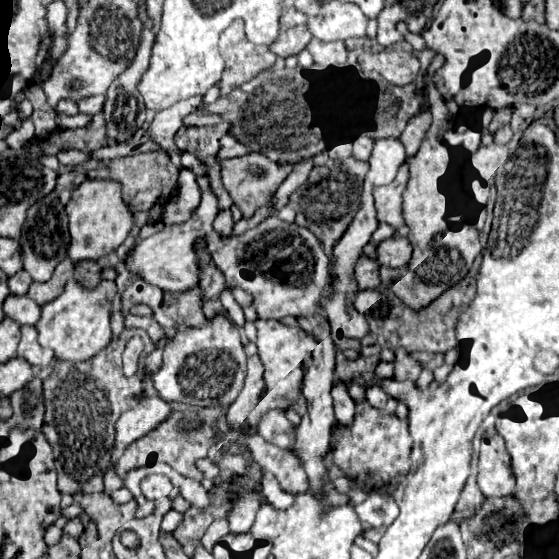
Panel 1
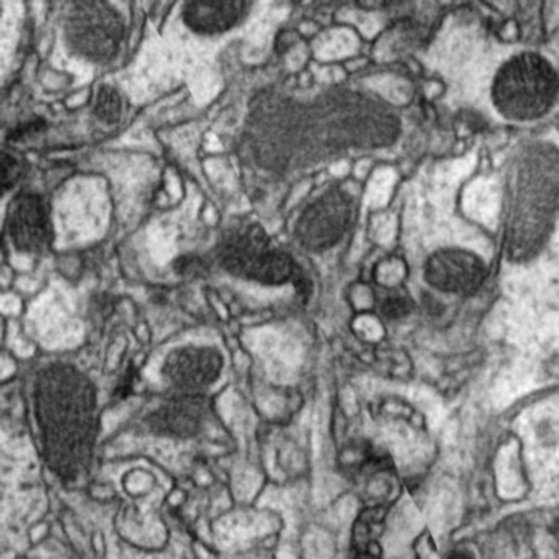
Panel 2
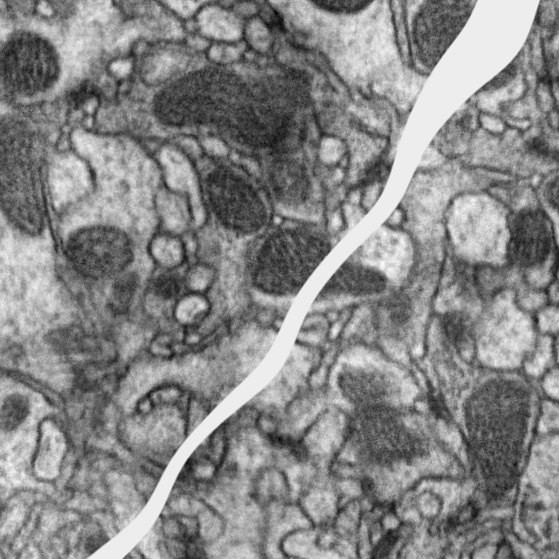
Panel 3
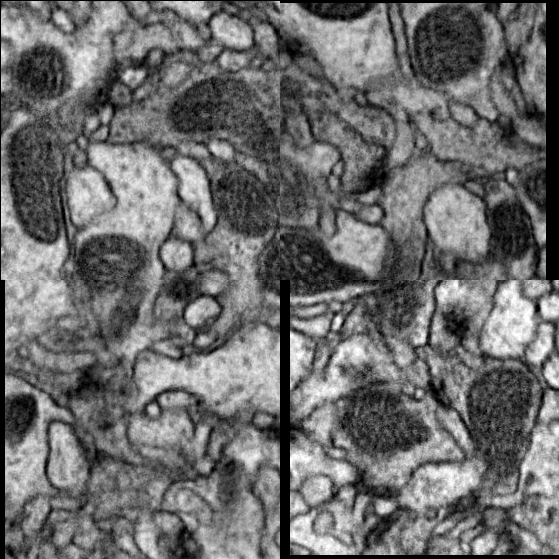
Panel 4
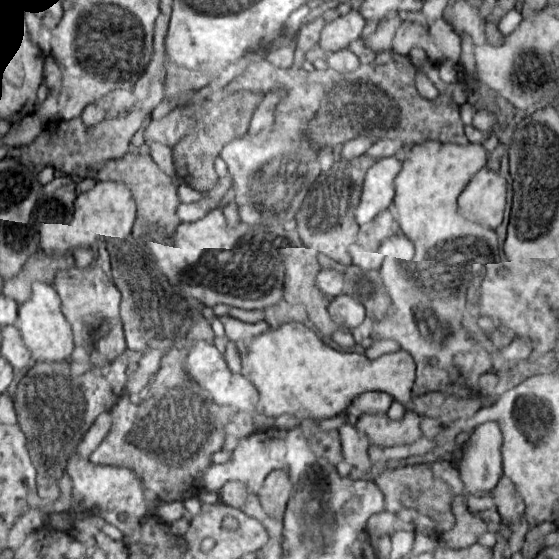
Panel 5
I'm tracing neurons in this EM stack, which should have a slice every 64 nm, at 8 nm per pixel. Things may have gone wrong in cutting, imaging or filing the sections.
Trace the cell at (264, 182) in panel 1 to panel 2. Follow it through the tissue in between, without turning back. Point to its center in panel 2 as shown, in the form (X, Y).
(222, 177)

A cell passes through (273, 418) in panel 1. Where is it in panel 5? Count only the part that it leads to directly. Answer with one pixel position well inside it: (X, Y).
(206, 365)

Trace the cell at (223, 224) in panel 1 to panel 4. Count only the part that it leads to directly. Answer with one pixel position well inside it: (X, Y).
(327, 222)

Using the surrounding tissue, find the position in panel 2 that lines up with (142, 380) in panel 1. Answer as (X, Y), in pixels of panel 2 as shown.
(125, 376)

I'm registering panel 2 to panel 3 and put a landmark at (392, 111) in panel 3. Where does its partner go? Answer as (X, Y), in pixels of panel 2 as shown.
(148, 105)

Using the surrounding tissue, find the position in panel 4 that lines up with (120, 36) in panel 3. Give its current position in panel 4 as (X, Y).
(133, 45)

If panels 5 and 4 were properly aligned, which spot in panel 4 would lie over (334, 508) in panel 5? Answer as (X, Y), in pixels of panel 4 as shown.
(214, 507)

